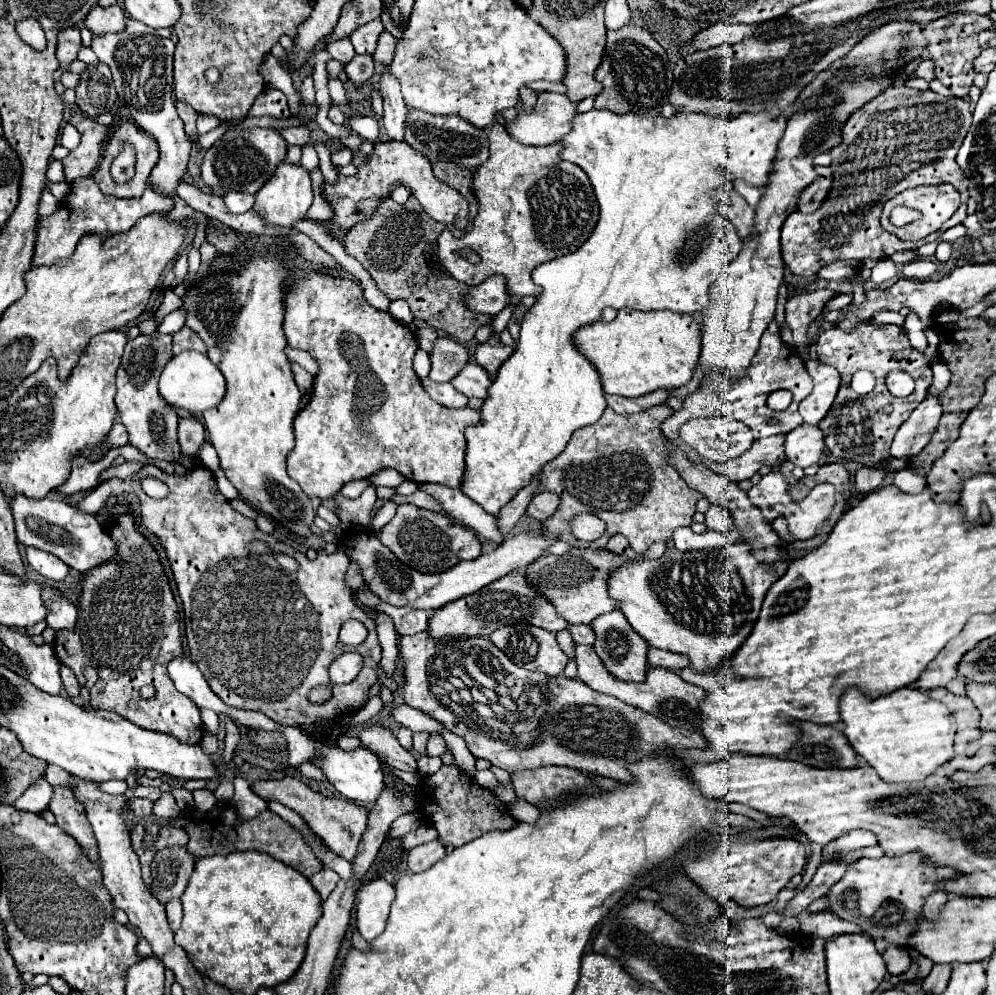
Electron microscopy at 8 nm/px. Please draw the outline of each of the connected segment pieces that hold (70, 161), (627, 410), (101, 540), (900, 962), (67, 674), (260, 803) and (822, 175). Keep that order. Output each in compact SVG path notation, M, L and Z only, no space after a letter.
M72 114L68 124L72 124L82 134L80 146L62 160L66 180L74 182L78 176L90 176L98 166L102 148L110 138L110 126L102 126L94 118L88 118L84 114Z
M658 390L658 392L652 392L652 394L640 396L640 398L624 398L624 396L606 394L606 402L618 414L634 414L634 412L642 412L642 410L648 410L656 404L666 402L668 396L670 396L670 392L666 392L666 390Z
M14 494L8 498L10 512L14 516L16 524L16 536L18 542L24 546L34 546L38 550L46 550L54 556L58 556L62 562L66 562L70 568L78 572L88 572L96 568L98 564L106 564L116 556L116 542L110 538L108 532L98 524L98 520L92 514L86 514L78 508L68 506L60 498L26 498L22 494Z
M890 946L884 952L884 962L886 962L886 968L888 968L890 974L902 974L902 972L908 970L912 960L902 946Z
M62 666L60 674L62 674L62 686L64 686L66 694L68 694L70 698L78 698L78 696L80 696L80 684L78 684L76 676L72 674L72 670L66 668L66 666Z
M236 774L236 778L233 781L234 788L234 798L232 798L232 804L236 806L236 810L242 814L242 816L258 816L260 812L264 812L268 808L268 802L258 798L256 794L252 794L250 790L250 784L248 780L242 776L242 774Z
M816 166L816 180L814 184L808 184L802 192L802 196L798 196L798 210L804 212L804 214L810 214L814 212L820 202L826 198L830 186L832 186L832 174L830 174L830 168L826 166Z

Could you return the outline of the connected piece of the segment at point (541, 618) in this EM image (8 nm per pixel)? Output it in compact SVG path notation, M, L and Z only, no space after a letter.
M514 572L514 574L506 574L498 578L496 582L484 586L482 590L466 598L454 600L446 604L444 608L438 608L430 616L428 632L434 638L442 638L442 636L484 636L488 638L496 628L510 626L510 624L522 624L522 622L550 630L550 632L568 628L568 622L562 620L562 616L558 616L554 604L550 604L546 596L542 596L532 584L528 584L522 572Z

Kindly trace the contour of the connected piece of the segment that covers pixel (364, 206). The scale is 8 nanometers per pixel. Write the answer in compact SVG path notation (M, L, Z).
M376 142L374 144L374 154L368 156L368 164L358 168L358 174L348 178L348 176L338 176L338 182L334 186L324 184L324 196L326 200L332 204L334 208L334 218L332 222L338 224L342 230L350 230L354 224L366 220L378 206L378 200L388 198L390 192L404 184L410 194L414 194L418 198L424 212L430 214L436 222L444 222L450 224L462 232L466 232L468 226L468 200L456 190L450 188L448 184L442 184L442 180L438 180L432 172L432 162L426 160L426 156L422 156L420 152L416 152L414 148L410 148L406 142Z

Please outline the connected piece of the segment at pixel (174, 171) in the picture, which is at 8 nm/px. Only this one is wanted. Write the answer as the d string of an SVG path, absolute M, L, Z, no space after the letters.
M126 18L126 28L122 32L94 36L92 50L102 62L110 66L114 76L114 86L118 92L118 102L124 108L126 116L158 142L160 160L150 172L148 182L162 188L164 192L174 192L178 180L186 172L188 154L192 148L192 144L186 140L184 124L176 114L172 98L174 42L170 38L158 36L156 30L150 26L134 18Z

